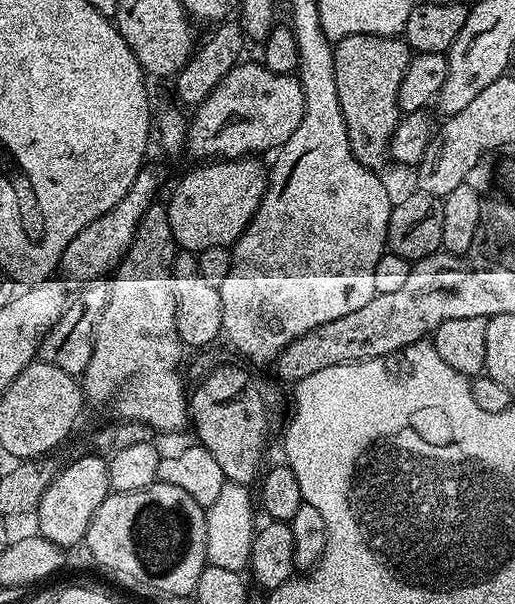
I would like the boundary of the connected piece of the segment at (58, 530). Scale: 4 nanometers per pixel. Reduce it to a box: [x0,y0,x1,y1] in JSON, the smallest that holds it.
[35,453,111,548]

